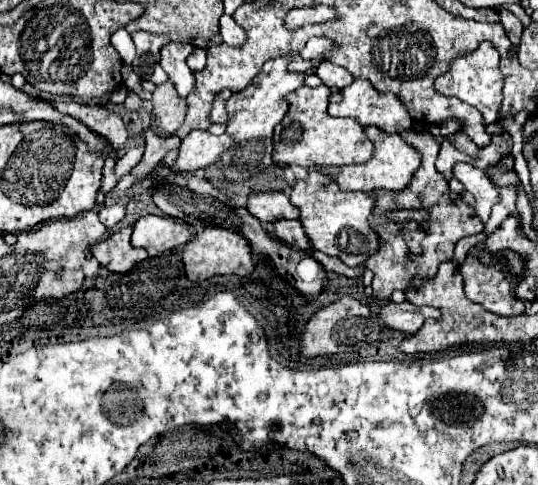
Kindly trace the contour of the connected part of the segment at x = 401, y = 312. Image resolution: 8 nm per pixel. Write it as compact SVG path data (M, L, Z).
M389 301L387 305L383 305L379 309L377 317L383 321L383 325L387 329L401 331L401 333L409 335L409 333L415 333L425 319L429 319L429 317L437 319L439 311L435 311L433 307L415 307L407 301L403 301L403 303Z

